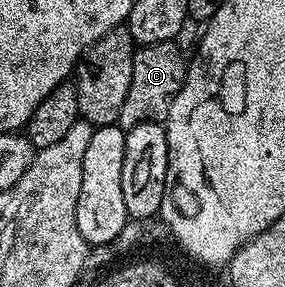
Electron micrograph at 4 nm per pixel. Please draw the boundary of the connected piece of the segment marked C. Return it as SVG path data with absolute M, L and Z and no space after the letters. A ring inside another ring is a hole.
M166 40L156 44L144 44L133 58L133 82L129 82L129 94L125 94L125 106L121 106L121 114L117 121L120 128L126 130L144 124L150 120L166 121L169 106L173 106L173 98L181 90L187 77L188 57L178 48L178 43Z

